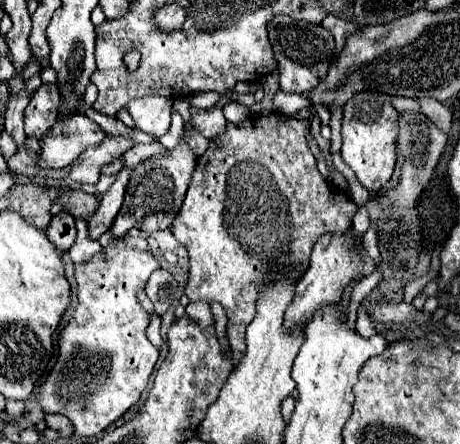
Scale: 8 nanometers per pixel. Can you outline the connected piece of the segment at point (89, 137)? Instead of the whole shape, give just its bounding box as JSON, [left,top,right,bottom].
[40,113,104,169]

